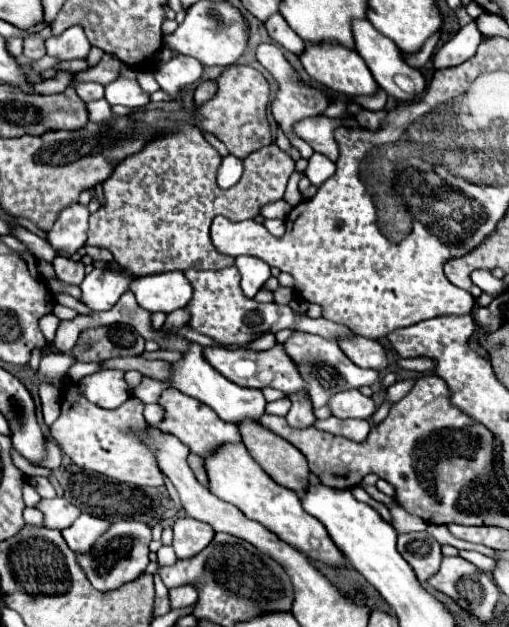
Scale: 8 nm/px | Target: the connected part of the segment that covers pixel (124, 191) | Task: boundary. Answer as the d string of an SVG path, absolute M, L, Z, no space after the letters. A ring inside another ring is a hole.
M179 124L147 142L141 152L123 158L113 174L103 182L103 206L91 214L87 244L111 250L115 262L135 274L155 274L167 270L223 270L235 266L235 258L215 250L209 226L217 214L231 220L259 216L265 204L277 202L285 194L295 162L277 144L265 146L243 160L241 180L223 190L217 186L221 156L191 124Z

